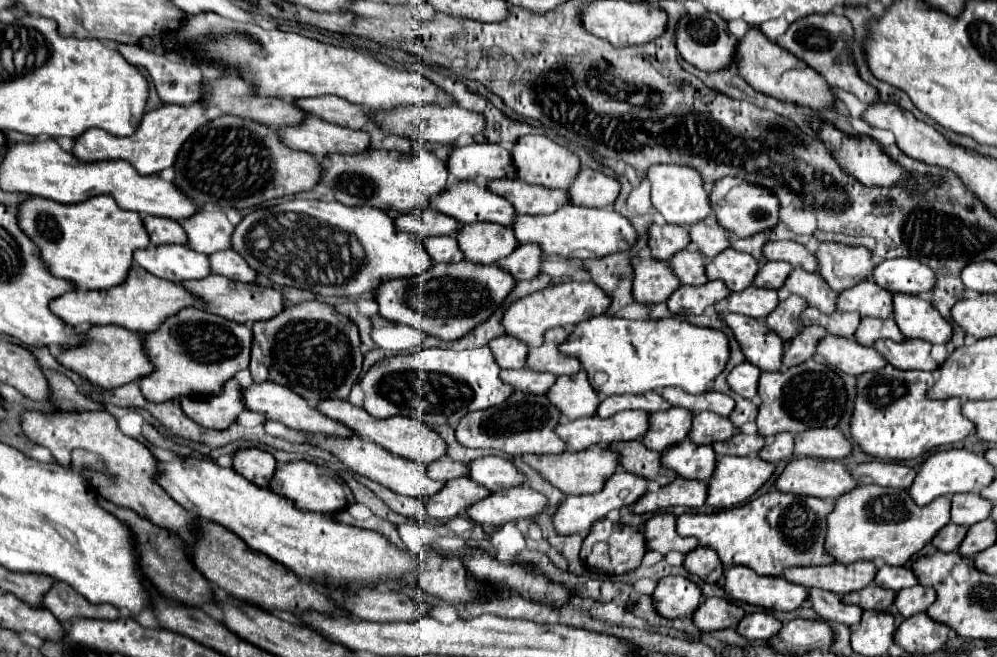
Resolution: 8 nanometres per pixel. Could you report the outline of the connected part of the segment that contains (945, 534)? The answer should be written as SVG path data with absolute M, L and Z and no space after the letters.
M948 523L944 529L940 529L940 533L936 533L936 537L932 539L932 545L940 551L956 551L964 535L966 535L966 527Z

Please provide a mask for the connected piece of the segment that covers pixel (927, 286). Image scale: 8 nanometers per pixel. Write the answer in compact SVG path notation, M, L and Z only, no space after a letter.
M896 257L884 259L872 271L872 281L892 293L922 293L930 291L934 285L934 273L930 267L922 265L916 259Z

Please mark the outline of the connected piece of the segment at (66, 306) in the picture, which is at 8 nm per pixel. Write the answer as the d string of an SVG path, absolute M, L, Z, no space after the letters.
M132 265L126 281L120 285L102 289L102 291L74 289L50 301L50 309L68 325L74 325L74 327L78 325L120 325L120 327L126 327L130 331L140 331L140 333L158 329L158 325L166 317L178 313L184 307L202 307L202 303L196 297L192 297L182 285L164 281L148 273L146 269L140 269L138 265Z

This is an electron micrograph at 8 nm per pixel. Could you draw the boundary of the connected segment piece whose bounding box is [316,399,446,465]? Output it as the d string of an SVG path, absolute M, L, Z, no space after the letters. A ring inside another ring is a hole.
M324 399L324 401L318 401L316 409L322 411L324 415L328 415L330 419L336 419L338 423L344 423L356 435L372 439L376 445L388 449L392 455L398 455L398 457L404 457L404 459L412 459L412 461L420 461L422 465L428 465L428 463L436 461L438 457L442 457L446 453L446 445L440 439L440 435L434 433L430 427L426 427L418 419L400 417L400 415L388 417L388 419L378 419L378 417L372 417L362 407L356 407L356 405L352 405L352 403L344 401L344 399Z

